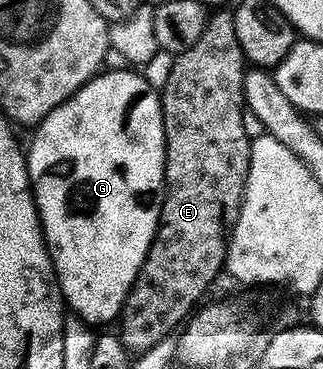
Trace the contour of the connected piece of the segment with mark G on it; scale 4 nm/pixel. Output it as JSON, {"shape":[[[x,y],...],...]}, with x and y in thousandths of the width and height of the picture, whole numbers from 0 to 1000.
{"shape":[[[402,184],[356,187],[347,198],[310,195],[266,220],[214,271],[189,279],[139,322],[105,341],[108,374],[96,382],[96,404],[80,407],[84,482],[96,488],[96,518],[108,526],[108,558],[121,575],[121,599],[133,610],[133,645],[146,653],[146,678],[170,726],[170,753],[183,759],[183,783],[195,791],[204,835],[220,837],[235,862],[260,873],[344,870],[372,856],[381,824],[406,786],[406,770],[437,734],[437,713],[449,713],[449,691],[461,680],[467,653],[492,612],[492,575],[505,558],[505,444],[511,442],[511,377],[505,374],[505,304],[492,276],[495,255],[440,209],[440,195]]]}

